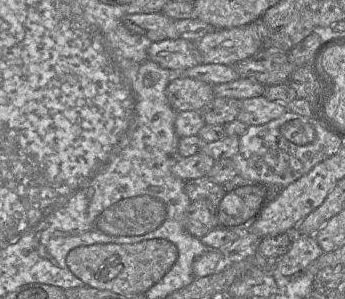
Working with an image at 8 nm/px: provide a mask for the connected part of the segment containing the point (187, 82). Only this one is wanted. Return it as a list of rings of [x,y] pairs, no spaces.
[[[178,77],[166,89],[168,101],[177,112],[201,110],[214,99],[213,86],[189,77]]]

